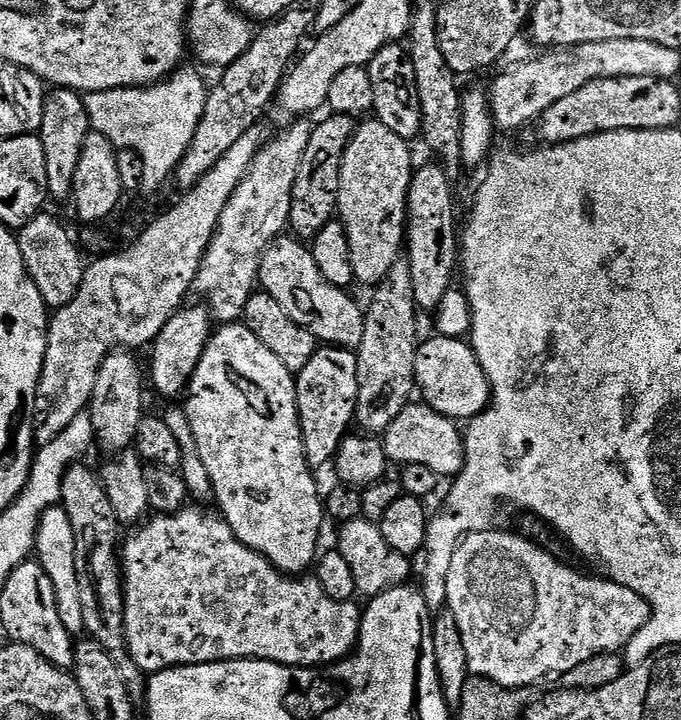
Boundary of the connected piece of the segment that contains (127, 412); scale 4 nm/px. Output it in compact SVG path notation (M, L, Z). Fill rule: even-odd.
M122 350L107 355L99 368L88 405L89 423L97 447L100 446L109 454L127 451L134 444L138 424L144 417L140 374L131 356L131 353Z

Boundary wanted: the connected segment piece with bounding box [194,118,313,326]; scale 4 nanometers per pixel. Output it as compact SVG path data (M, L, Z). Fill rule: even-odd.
M296 118L291 121L289 128L284 128L276 137L263 143L258 149L248 172L241 178L240 184L230 195L222 210L221 218L217 223L212 240L204 252L198 266L194 292L201 296L199 298L211 312L211 319L217 325L235 324L243 317L244 307L254 289L257 287L257 271L260 266L260 256L269 244L288 228L288 214L290 202L292 201L292 187L296 184L298 166L302 162L302 154L310 142L310 134L313 130L307 119Z

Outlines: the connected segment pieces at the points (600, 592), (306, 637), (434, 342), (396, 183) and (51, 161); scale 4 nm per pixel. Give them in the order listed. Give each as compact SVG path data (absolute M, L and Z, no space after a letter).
M495 530L472 532L457 543L456 550L450 558L448 573L444 575L446 598L448 599L446 608L453 612L454 619L458 624L462 646L465 647L469 673L489 679L490 682L497 683L498 686L513 690L528 690L531 684L536 684L539 680L546 679L547 676L563 677L564 673L574 670L574 666L586 662L586 658L616 654L627 649L628 643L632 640L634 634L648 621L651 612L647 602L634 590L623 588L620 584L615 584L613 580L601 578L599 575L596 575L597 577L583 576L582 573L575 572L572 568L567 568L562 561L555 560L550 553L543 552L536 544L539 543L533 542L523 534L515 536L512 532L495 532Z
M185 506L172 515L153 515L145 519L135 529L137 531L122 544L122 579L124 581L124 642L128 657L145 674L165 672L167 668L181 668L191 664L213 664L223 660L269 660L285 664L291 668L319 668L336 664L345 656L352 655L356 639L360 636L360 617L362 615L355 603L341 602L330 598L326 590L316 581L315 575L304 574L297 578L292 574L279 572L264 556L258 555L243 544L230 530L230 526L219 516L204 516L203 507Z
M433 335L416 349L415 378L421 399L436 413L466 422L491 403L491 388L471 345L459 338Z
M369 118L368 121L357 123L355 132L352 133L352 139L344 147L343 156L340 159L340 188L336 191L336 207L338 209L338 219L344 225L344 233L348 239L350 250L349 260L352 263L352 275L357 281L360 280L369 286L375 286L383 280L385 274L394 266L394 262L401 259L402 249L406 244L406 221L408 219L408 187L412 181L414 163L412 164L412 152L409 141L403 140L390 126L382 126L382 122L375 118Z
M53 87L45 95L42 110L42 126L39 138L46 156L46 182L51 199L67 201L72 192L72 176L78 168L78 158L90 131L85 97L70 88Z

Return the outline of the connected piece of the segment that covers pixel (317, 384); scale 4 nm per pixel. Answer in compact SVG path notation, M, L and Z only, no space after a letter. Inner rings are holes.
M320 346L317 347L315 354L310 358L310 362L306 362L304 369L295 377L296 382L296 405L298 406L298 414L300 415L300 430L302 438L304 439L304 457L308 460L309 465L316 466L316 464L326 465L335 457L336 451L340 446L341 441L346 437L349 431L348 427L353 427L356 419L356 399L358 398L358 370L356 369L356 353L347 348Z

